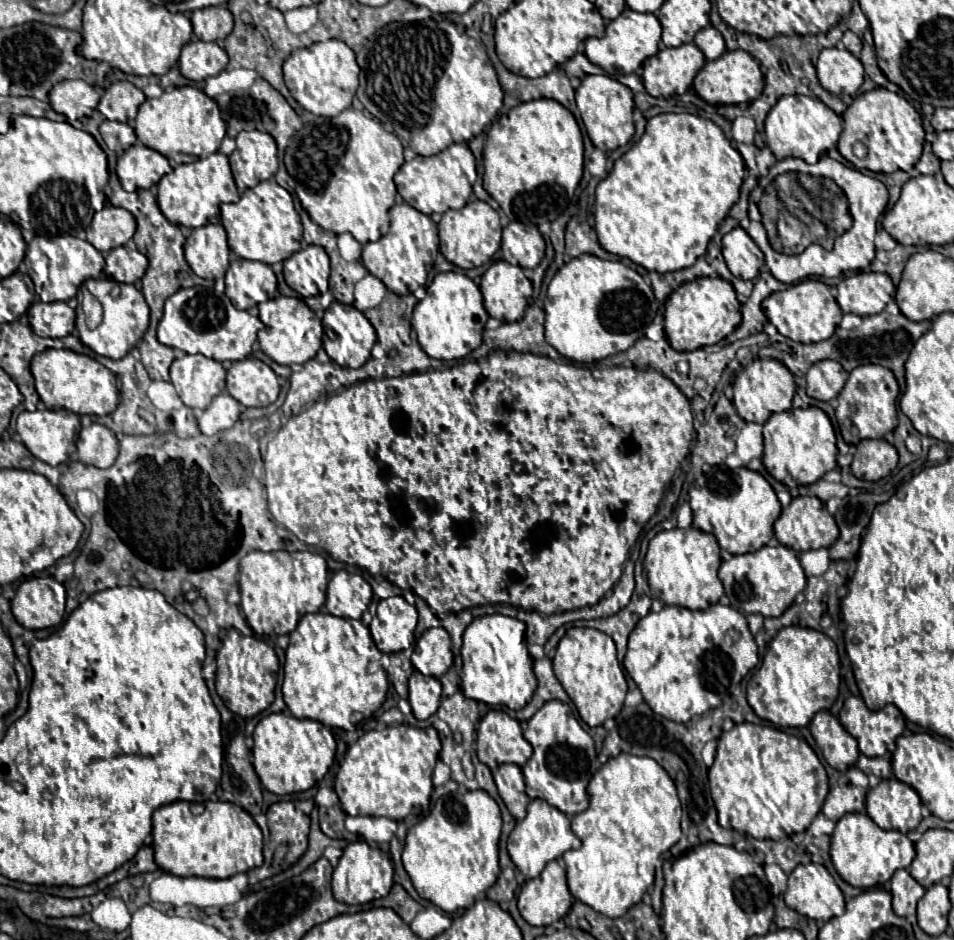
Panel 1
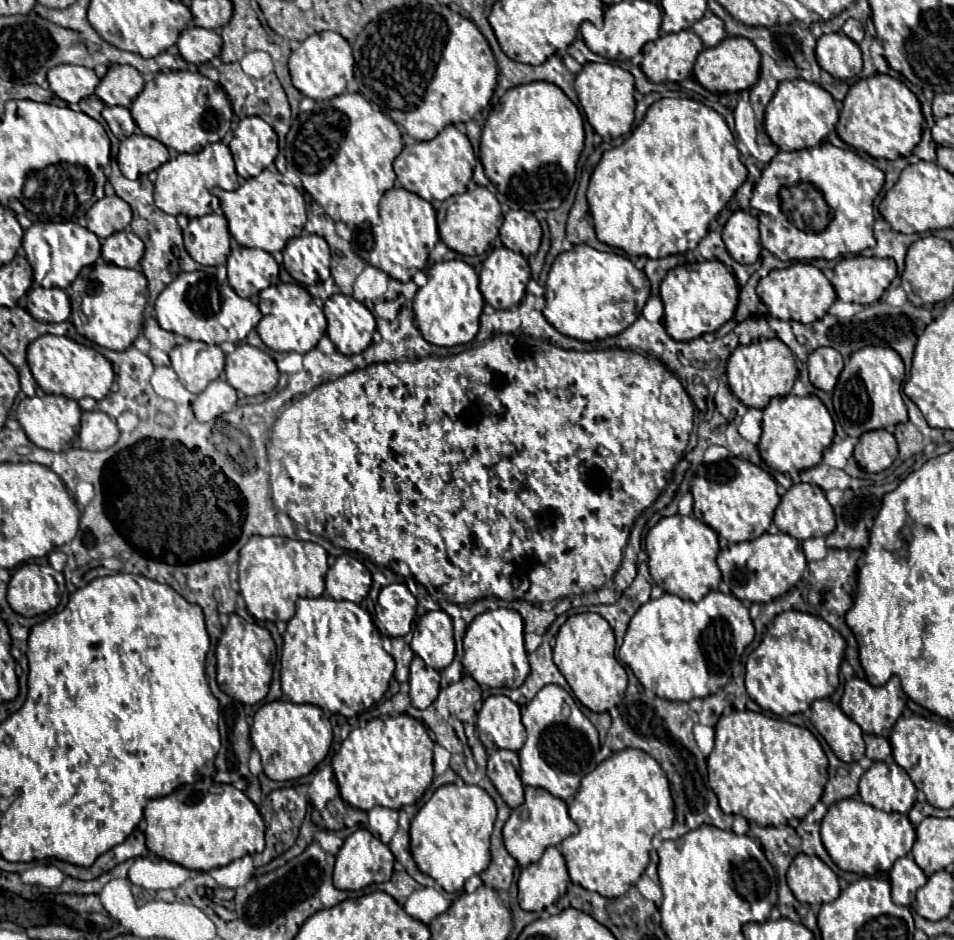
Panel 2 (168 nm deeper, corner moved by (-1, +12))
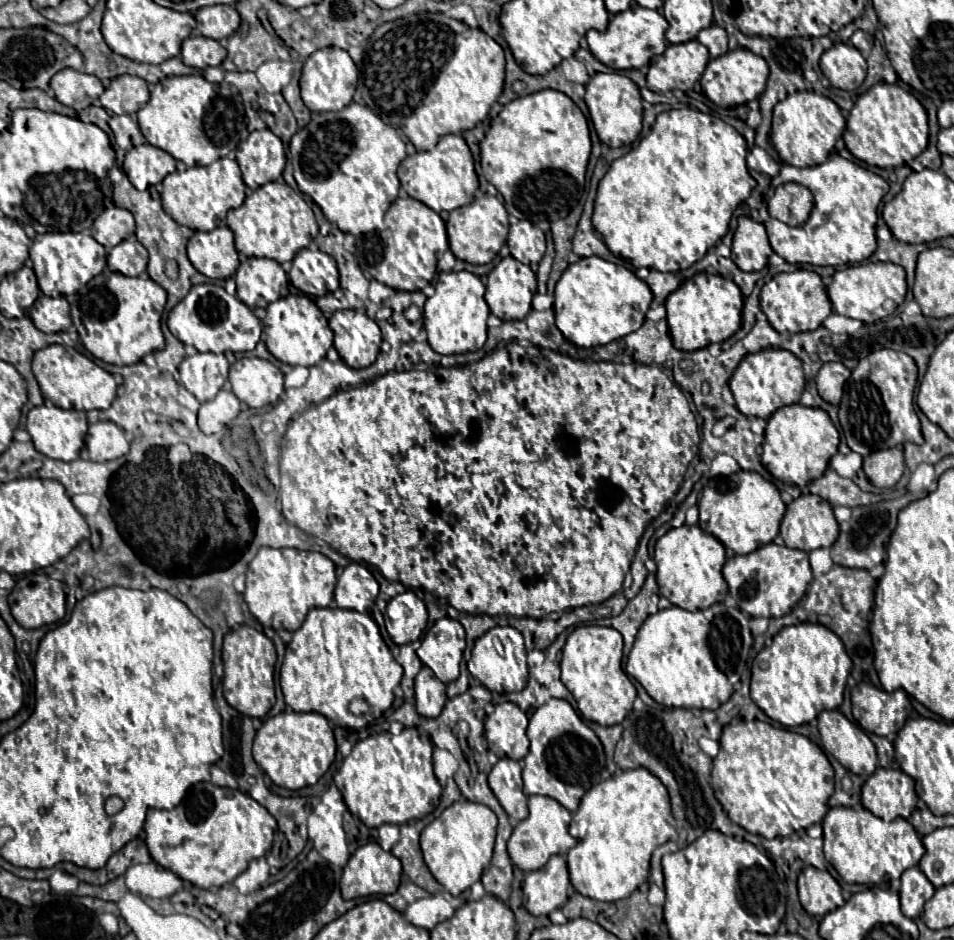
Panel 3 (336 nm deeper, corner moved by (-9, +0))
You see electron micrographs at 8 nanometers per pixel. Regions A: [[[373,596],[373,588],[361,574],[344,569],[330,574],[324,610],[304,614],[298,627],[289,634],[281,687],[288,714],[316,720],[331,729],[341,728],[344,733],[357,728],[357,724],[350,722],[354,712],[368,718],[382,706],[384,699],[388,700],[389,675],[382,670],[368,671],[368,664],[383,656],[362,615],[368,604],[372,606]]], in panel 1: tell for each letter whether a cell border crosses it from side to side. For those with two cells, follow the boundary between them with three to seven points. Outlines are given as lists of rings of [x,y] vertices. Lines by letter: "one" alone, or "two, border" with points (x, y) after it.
A: two, border (324, 610), (340, 617), (362, 620)

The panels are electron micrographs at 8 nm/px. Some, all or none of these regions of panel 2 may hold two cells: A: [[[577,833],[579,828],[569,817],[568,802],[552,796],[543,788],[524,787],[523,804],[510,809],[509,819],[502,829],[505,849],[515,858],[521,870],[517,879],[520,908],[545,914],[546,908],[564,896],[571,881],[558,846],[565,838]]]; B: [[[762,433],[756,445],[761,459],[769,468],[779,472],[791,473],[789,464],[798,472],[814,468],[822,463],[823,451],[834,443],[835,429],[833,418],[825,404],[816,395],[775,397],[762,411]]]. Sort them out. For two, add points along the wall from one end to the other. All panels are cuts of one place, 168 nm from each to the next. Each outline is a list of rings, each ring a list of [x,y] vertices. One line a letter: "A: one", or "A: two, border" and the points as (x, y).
A: two, border (557, 847), (555, 845), (549, 846), (538, 859), (520, 867)
B: one

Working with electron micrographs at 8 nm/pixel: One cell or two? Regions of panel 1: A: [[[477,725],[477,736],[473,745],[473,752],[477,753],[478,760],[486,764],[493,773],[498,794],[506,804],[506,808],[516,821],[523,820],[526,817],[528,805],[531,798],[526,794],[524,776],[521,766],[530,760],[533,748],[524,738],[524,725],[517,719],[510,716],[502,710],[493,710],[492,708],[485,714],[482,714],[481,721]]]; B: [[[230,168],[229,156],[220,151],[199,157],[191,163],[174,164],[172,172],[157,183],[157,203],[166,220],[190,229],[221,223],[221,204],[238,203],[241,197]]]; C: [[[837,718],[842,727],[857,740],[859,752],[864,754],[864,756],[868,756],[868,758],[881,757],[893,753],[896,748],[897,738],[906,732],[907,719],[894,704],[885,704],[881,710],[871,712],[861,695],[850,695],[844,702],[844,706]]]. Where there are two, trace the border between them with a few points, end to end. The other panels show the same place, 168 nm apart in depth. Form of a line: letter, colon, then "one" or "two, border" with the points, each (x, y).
A: two, border (520, 767), (511, 762), (503, 763), (493, 773)
B: one
C: one

